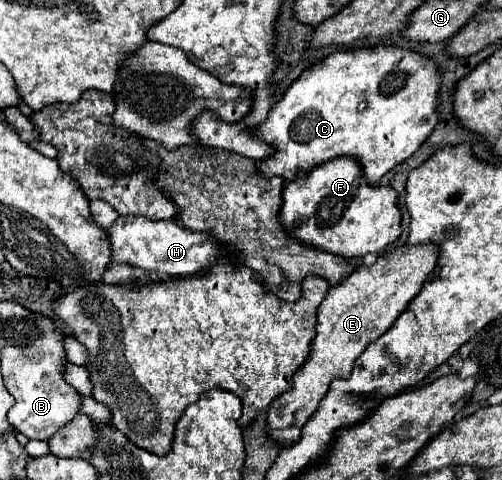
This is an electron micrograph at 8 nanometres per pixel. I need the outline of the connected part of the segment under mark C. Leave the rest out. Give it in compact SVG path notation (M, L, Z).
M397 45L335 51L329 57L317 61L311 69L303 71L301 77L273 105L267 121L257 127L255 135L275 145L275 153L265 161L257 161L257 169L265 177L283 177L293 181L301 171L309 173L319 163L349 155L363 165L365 179L375 185L387 171L409 159L433 133L435 125L439 123L437 107L441 81L441 69L431 57Z

